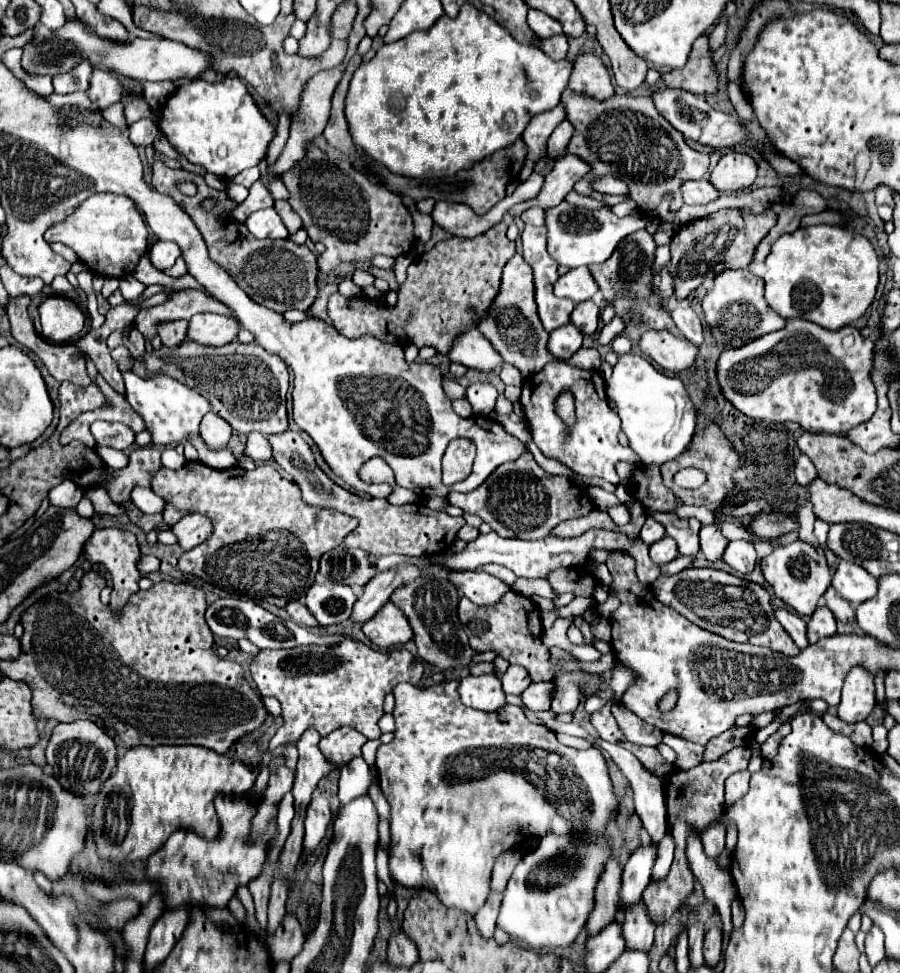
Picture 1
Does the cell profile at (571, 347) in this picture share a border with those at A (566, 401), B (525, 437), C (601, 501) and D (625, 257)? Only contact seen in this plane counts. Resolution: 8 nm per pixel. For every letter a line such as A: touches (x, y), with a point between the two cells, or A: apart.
A: apart
B: apart
C: apart
D: apart

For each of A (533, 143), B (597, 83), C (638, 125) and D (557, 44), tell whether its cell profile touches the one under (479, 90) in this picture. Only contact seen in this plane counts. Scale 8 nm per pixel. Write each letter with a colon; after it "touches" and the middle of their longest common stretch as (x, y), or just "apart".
A: touches (537, 115)
B: touches (570, 73)
C: touches (561, 94)
D: touches (550, 56)

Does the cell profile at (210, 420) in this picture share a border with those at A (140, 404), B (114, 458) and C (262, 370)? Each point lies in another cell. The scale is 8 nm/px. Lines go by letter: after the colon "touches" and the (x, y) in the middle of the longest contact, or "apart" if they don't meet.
A: touches (201, 421)
B: apart
C: touches (222, 418)

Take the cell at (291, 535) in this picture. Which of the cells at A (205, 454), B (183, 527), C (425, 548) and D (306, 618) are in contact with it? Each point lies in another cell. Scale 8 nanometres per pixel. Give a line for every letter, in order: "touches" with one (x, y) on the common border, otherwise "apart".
A: touches (215, 468)
B: touches (202, 515)
C: touches (327, 507)
D: touches (293, 600)

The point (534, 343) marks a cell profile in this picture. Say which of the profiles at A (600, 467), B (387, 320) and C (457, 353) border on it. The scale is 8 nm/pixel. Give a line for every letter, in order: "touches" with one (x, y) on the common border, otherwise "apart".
A: touches (542, 368)
B: touches (497, 291)
C: touches (491, 344)

